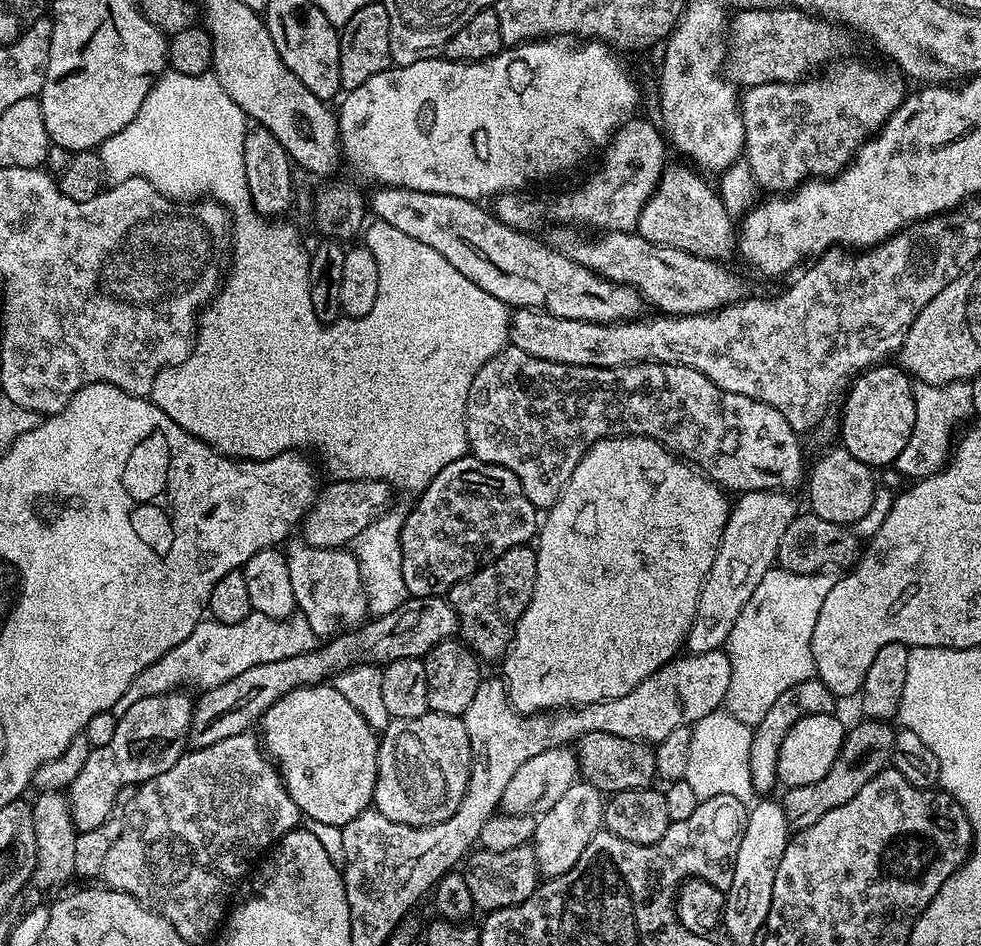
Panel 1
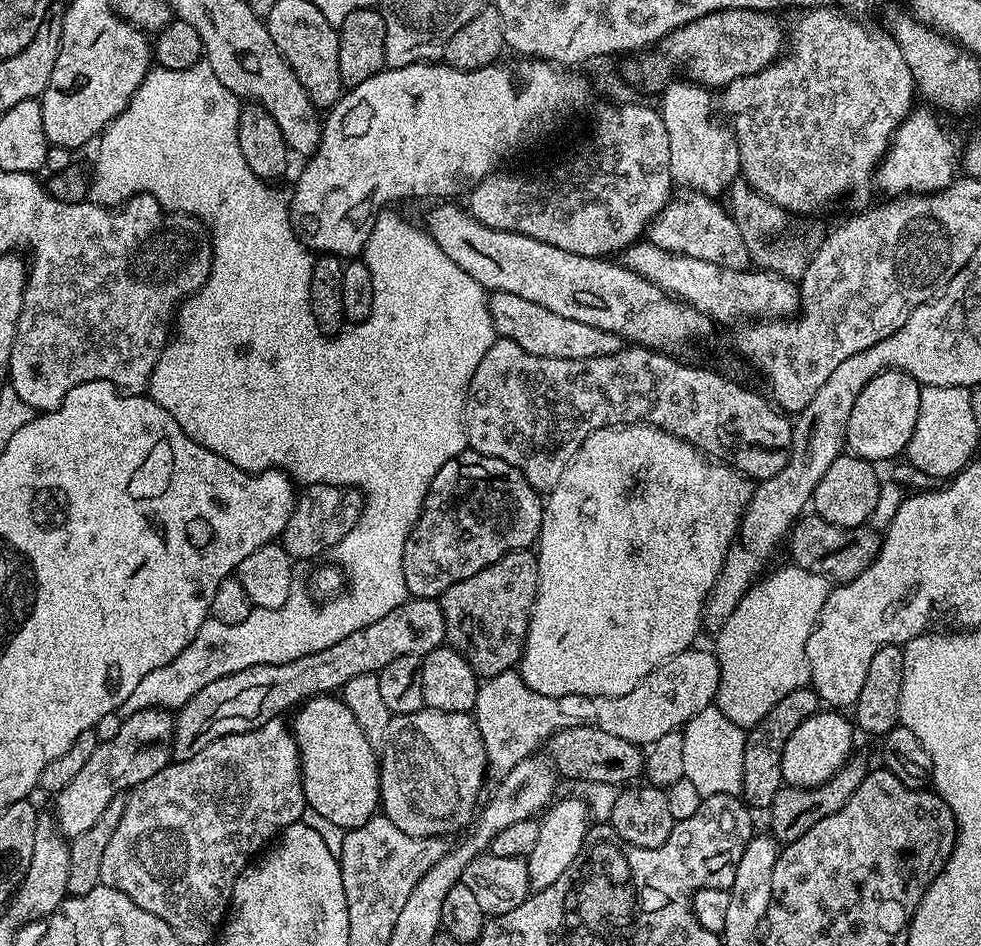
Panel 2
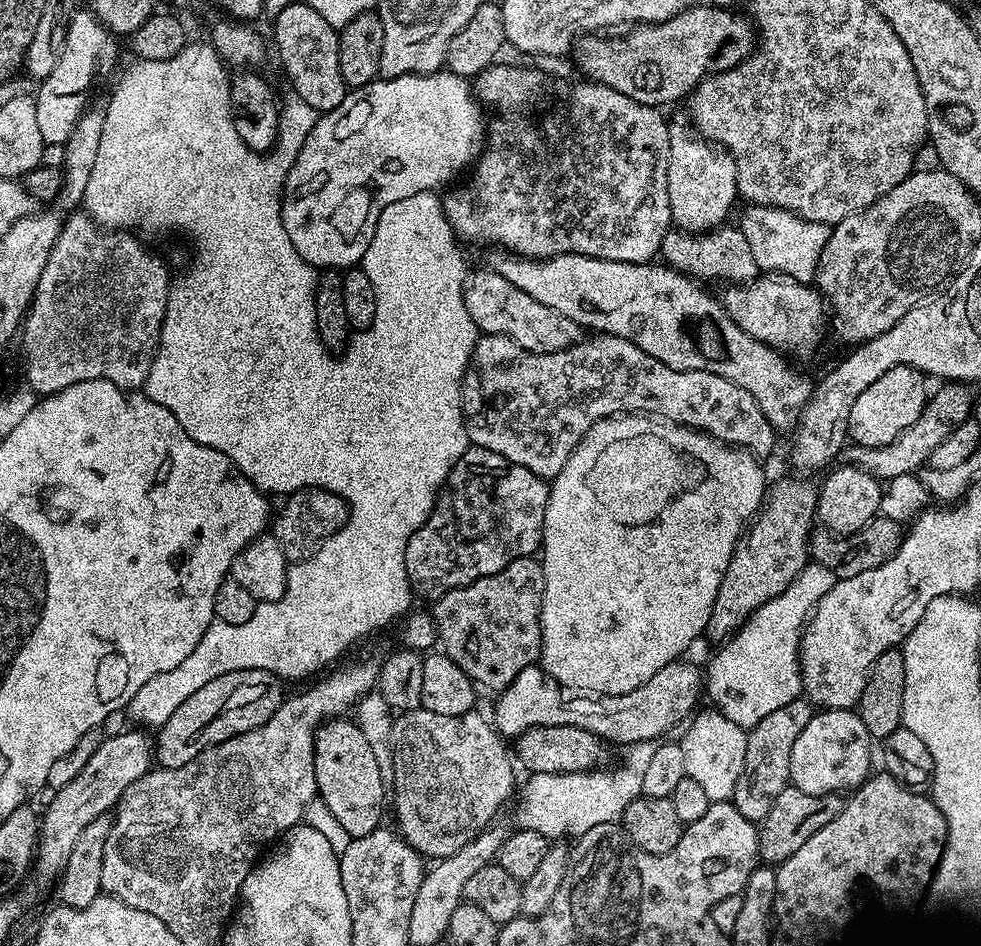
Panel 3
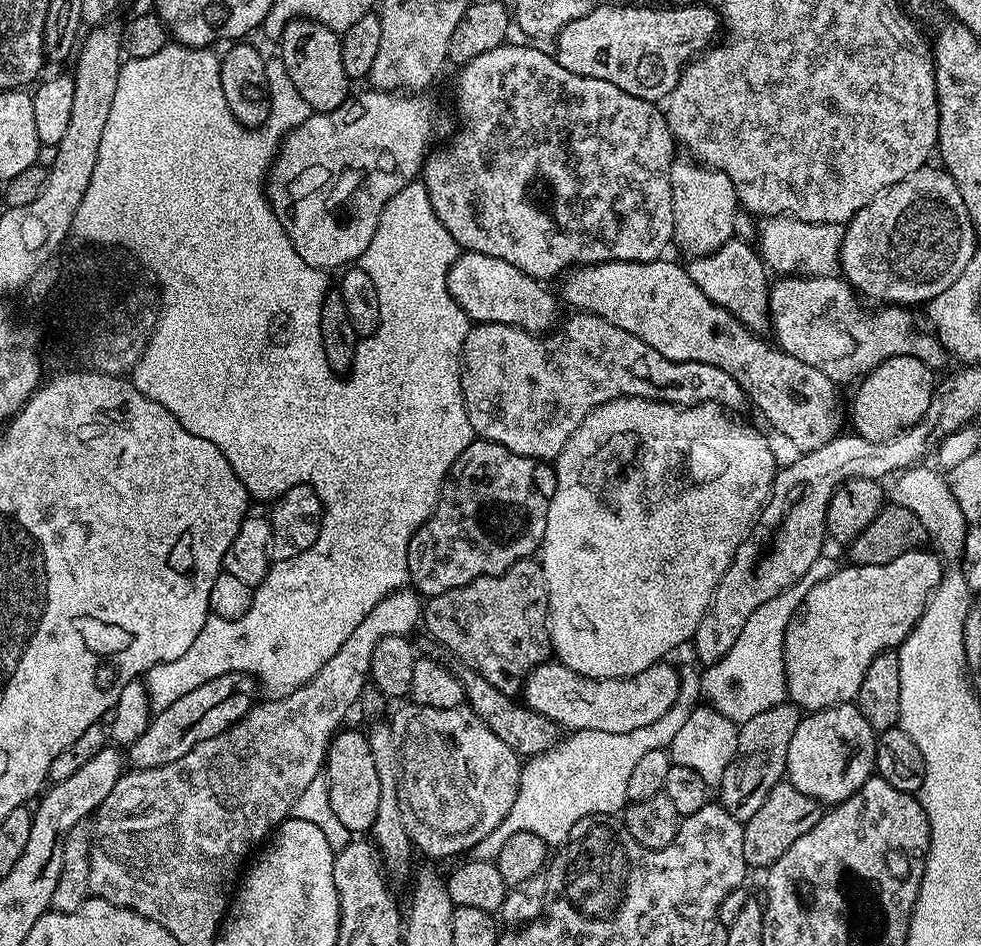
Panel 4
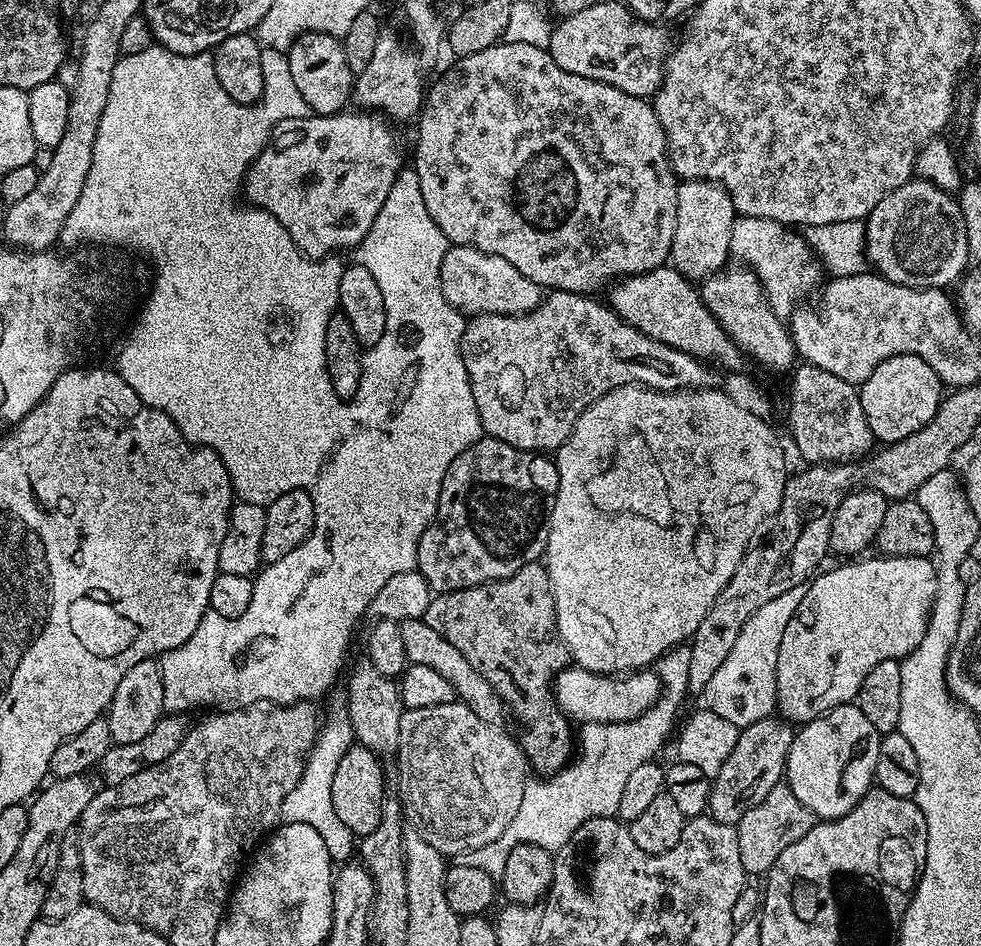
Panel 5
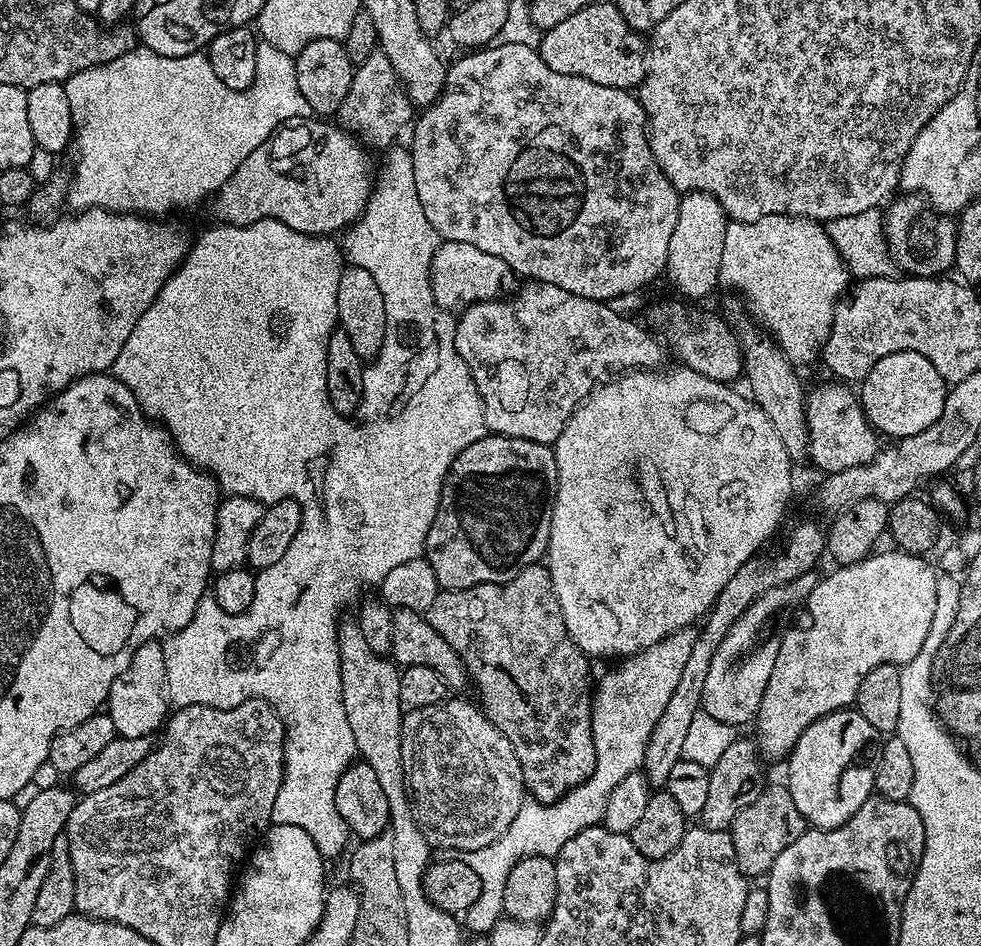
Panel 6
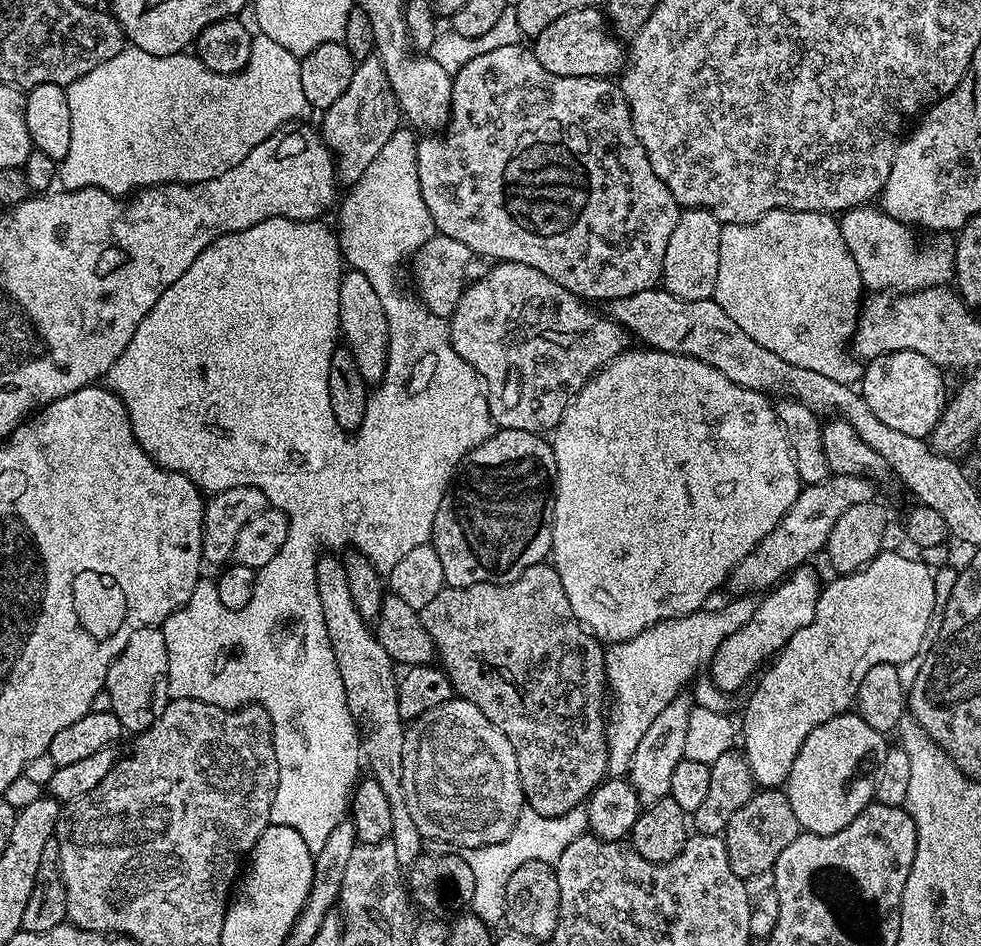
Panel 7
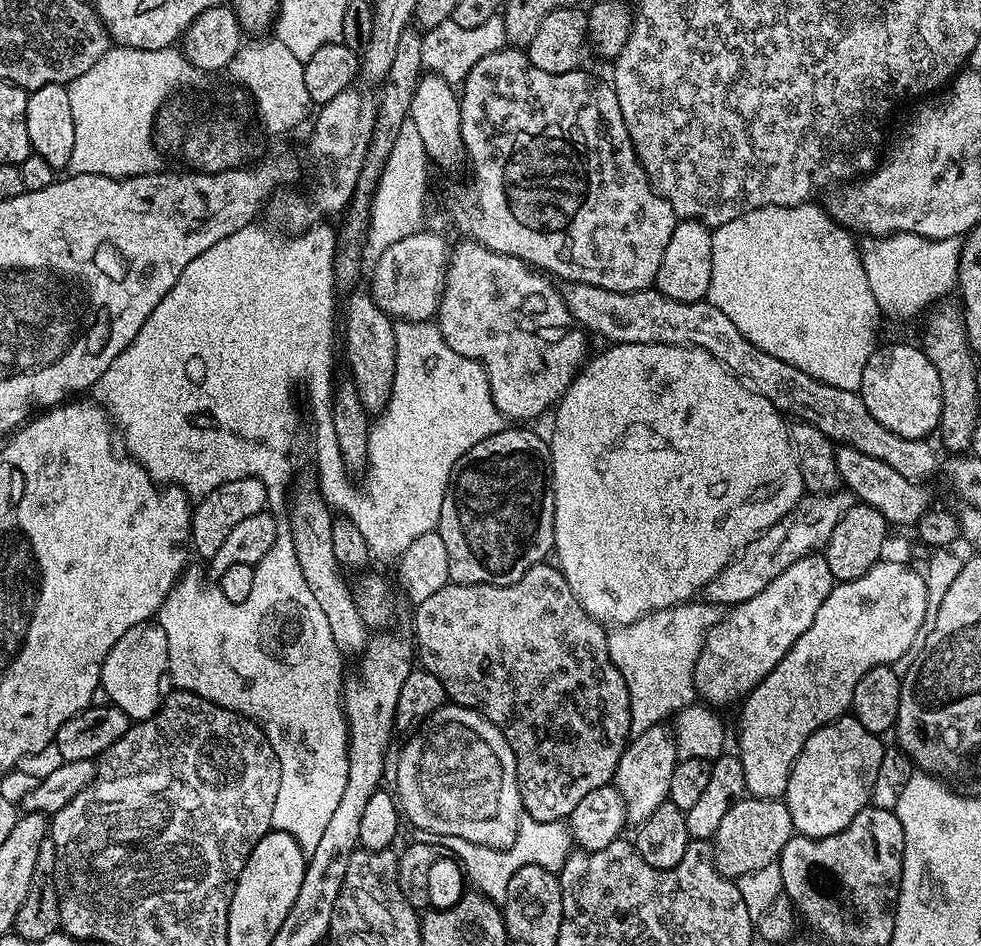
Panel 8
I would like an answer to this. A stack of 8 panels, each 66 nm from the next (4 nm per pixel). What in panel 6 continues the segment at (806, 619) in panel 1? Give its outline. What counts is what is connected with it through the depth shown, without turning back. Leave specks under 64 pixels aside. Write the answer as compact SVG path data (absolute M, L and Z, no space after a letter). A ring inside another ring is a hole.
M801 578L789 580L769 599L766 610L757 612L751 617L752 621L748 621L749 617L743 615L738 618L738 622L734 622L732 627L734 635L720 644L720 649L716 651L710 662L710 674L706 674L706 686L702 686L700 707L703 712L710 714L710 718L718 718L718 722L726 722L733 726L744 724L747 720L748 723L755 721L762 694L766 694L766 682L770 682L770 674L774 670L776 644L770 642L754 649L745 660L740 660L737 664L736 659L751 646L752 639L760 632L760 627L775 612L796 604L792 599L792 592L800 592L800 588L808 588L808 580L801 580Z

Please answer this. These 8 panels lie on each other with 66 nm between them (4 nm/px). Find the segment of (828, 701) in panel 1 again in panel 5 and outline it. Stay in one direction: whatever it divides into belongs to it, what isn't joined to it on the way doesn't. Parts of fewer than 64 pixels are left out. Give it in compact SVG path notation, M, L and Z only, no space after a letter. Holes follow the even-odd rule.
M780 718L759 720L741 728L738 742L734 742L734 750L730 750L730 758L726 758L726 762L722 762L722 770L711 777L707 815L734 826L746 810L758 806L758 802L762 802L762 798L766 798L766 794L785 779L793 735L793 725Z

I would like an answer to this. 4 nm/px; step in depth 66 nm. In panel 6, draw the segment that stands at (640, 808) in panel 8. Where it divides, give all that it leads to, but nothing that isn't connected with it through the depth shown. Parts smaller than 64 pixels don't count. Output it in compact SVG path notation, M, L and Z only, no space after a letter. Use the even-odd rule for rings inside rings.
M804 520L796 524L788 532L788 541L784 544L784 552L777 556L757 555L748 560L722 586L718 598L712 603L712 611L703 617L704 629L699 629L694 642L694 650L690 650L690 659L682 669L682 678L678 678L678 686L674 694L670 694L670 702L666 704L666 710L662 712L662 718L654 726L654 734L650 734L650 742L646 746L644 754L643 774L649 785L667 785L670 778L670 769L674 762L682 758L682 741L694 719L694 714L701 711L700 699L702 698L702 686L706 686L706 674L710 674L710 662L714 654L720 649L723 640L729 639L734 622L738 622L740 616L745 615L751 609L753 602L759 596L768 596L773 590L779 590L789 580L796 580L803 572L808 572L817 567L820 555L826 552L826 532L823 527L819 528L812 520Z

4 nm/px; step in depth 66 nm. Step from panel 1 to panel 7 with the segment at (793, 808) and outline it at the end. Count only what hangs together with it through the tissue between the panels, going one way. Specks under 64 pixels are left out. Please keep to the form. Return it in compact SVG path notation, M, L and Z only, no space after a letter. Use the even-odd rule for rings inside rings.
M780 788L757 791L724 827L722 835L730 870L734 870L734 874L741 876L745 882L751 881L751 876L771 873L778 862L778 854L782 854L782 850L786 850L786 846L790 846L790 842L794 842L801 831L798 818L794 818L794 809L788 801L787 791Z

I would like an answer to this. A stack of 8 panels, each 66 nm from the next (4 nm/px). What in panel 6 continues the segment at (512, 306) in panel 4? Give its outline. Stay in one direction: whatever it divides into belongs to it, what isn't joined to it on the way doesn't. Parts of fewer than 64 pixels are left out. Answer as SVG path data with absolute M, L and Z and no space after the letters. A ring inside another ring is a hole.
M445 240L437 248L430 266L430 290L434 290L434 302L449 310L463 310L471 304L481 304L487 300L497 299L510 277L510 269L502 258L470 246L470 242Z

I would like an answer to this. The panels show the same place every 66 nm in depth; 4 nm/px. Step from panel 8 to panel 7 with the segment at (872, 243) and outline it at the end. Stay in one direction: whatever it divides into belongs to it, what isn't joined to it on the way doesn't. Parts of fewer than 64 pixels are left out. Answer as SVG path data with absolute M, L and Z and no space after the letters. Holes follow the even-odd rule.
M879 207L852 208L839 217L838 223L842 242L846 242L846 250L850 250L869 293L917 292L947 285L953 279L954 252L949 245L947 248L944 244L924 244L919 248L909 225L890 218Z

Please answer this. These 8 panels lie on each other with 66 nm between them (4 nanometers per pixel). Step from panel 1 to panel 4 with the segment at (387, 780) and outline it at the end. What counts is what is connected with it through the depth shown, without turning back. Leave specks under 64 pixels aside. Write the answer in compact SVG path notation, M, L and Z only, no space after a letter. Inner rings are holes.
M411 702L405 704L405 708L398 709L390 717L390 723L396 739L396 755L400 765L400 778L396 782L398 806L402 806L402 822L406 825L406 834L412 839L413 845L419 851L421 848L428 856L456 856L459 852L471 853L474 845L482 842L482 838L486 838L486 834L490 834L490 830L498 827L506 818L506 814L510 814L510 806L514 806L514 798L518 798L520 769L522 767L521 757L517 756L514 750L510 750L510 746L506 746L506 742L502 742L502 738L498 738L498 734L494 734L494 730L490 730L490 726L486 726L486 722L482 722L482 718L478 718L478 714L474 714L472 709L467 706L438 710Z

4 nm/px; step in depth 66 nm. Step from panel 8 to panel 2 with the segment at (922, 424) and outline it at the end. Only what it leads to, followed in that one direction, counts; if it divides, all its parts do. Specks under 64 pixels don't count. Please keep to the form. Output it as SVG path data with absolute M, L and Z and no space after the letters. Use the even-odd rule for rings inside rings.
M889 370L879 372L858 394L850 410L847 451L853 456L873 462L892 462L907 449L918 422L918 406L922 385L910 374Z

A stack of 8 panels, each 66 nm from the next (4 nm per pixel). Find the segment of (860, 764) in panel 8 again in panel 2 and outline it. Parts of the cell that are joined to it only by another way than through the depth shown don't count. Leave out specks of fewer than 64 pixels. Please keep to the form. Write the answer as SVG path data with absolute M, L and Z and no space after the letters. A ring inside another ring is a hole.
M821 710L786 738L786 750L782 750L782 774L784 784L793 788L813 788L831 778L839 768L843 768L853 755L852 732L854 724L847 715L836 710Z

